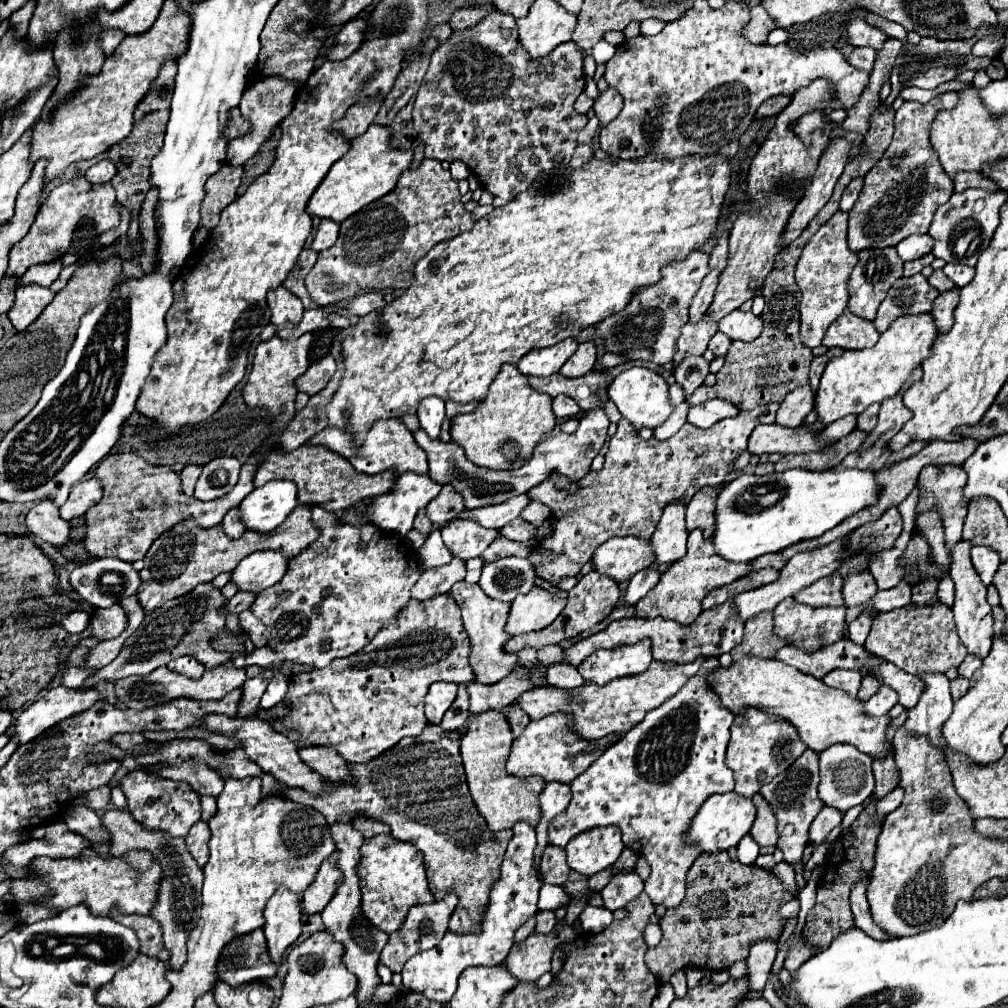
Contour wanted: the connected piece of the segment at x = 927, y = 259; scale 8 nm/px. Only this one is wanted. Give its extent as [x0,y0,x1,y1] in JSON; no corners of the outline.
[904,254,934,276]

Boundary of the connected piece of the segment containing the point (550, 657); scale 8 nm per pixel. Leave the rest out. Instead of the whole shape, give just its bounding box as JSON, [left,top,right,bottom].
[538,646,562,662]

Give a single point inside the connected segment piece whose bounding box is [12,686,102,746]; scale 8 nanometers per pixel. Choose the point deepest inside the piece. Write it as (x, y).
(60, 703)

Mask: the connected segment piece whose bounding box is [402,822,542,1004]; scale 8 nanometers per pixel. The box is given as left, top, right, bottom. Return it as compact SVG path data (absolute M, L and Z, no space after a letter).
M526 822L514 824L514 836L508 842L508 850L500 868L500 878L494 882L490 890L490 900L486 910L482 912L480 932L466 932L456 934L448 930L442 942L418 956L412 956L402 970L402 984L414 992L424 994L428 1000L448 1004L456 992L458 976L464 968L470 966L498 966L504 962L512 948L514 932L528 922L538 912L538 890L540 878L534 864L534 850L536 850L536 832Z

